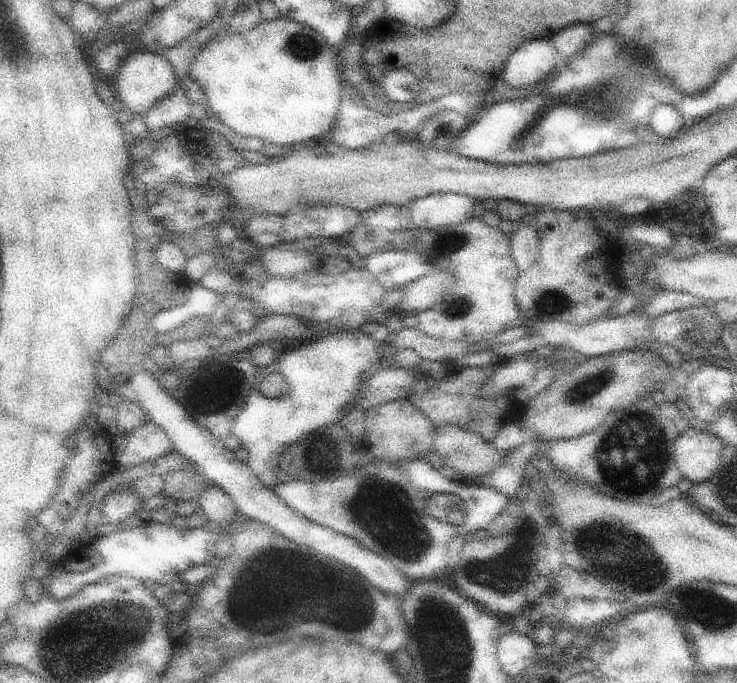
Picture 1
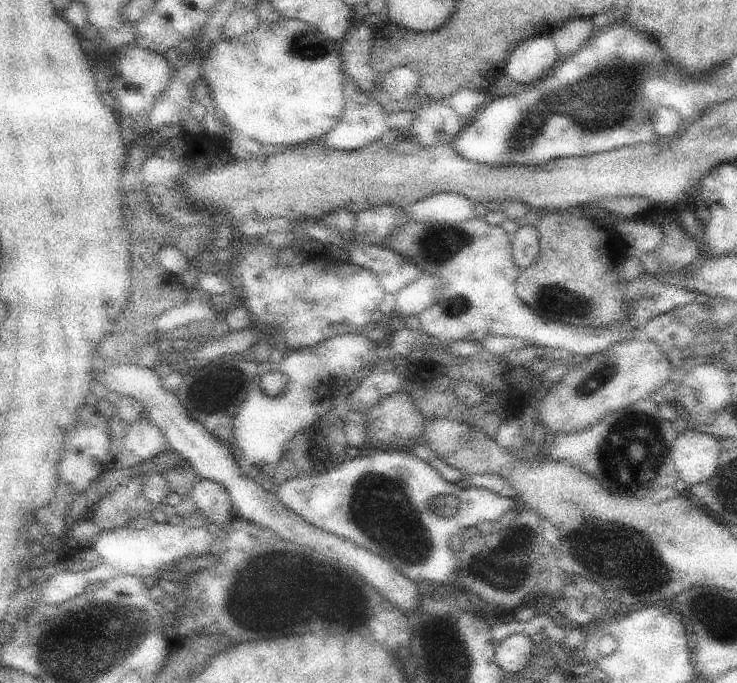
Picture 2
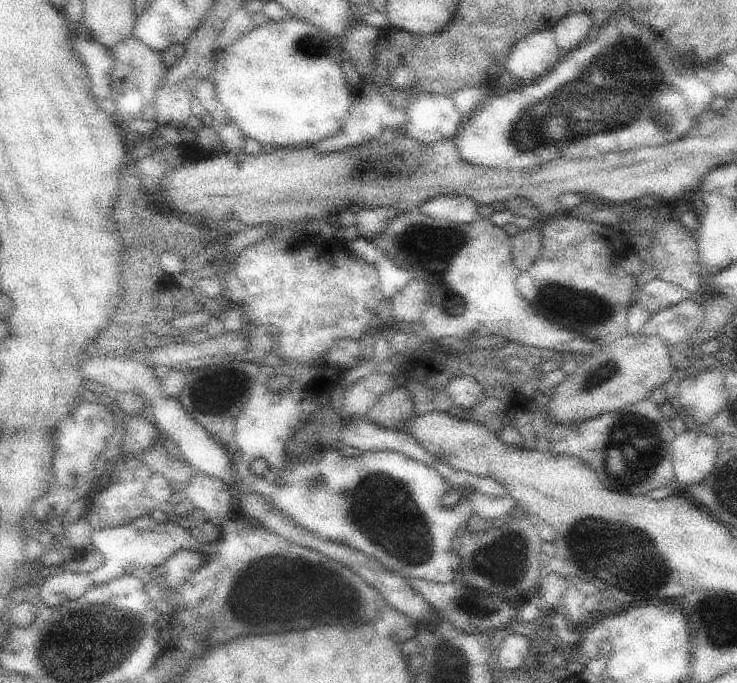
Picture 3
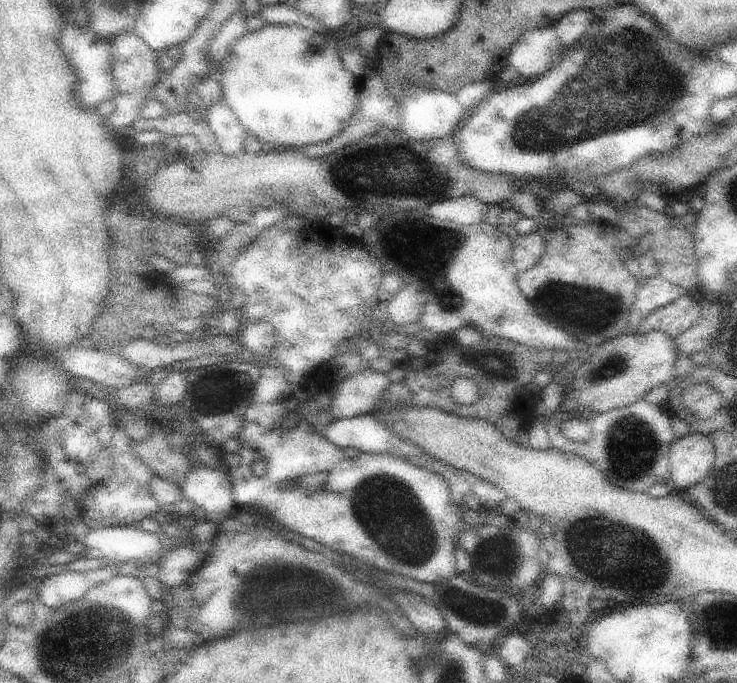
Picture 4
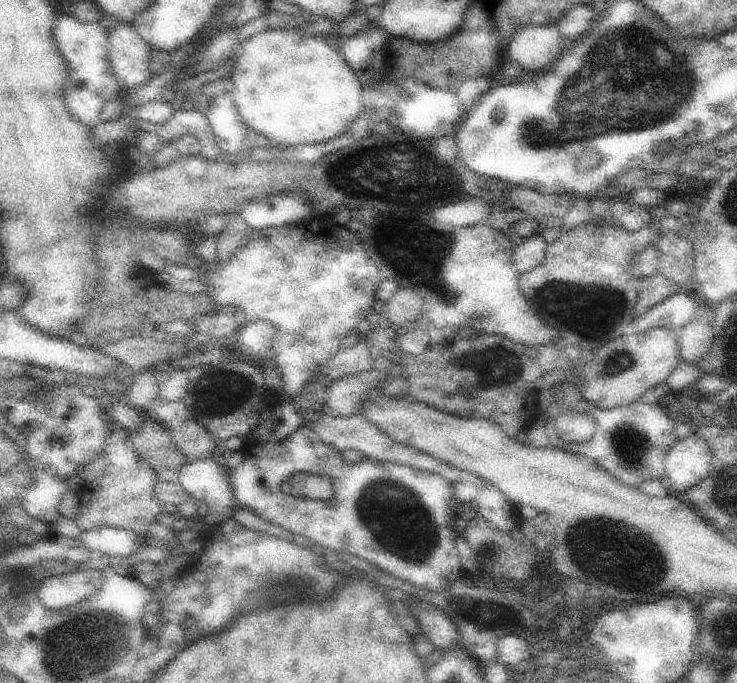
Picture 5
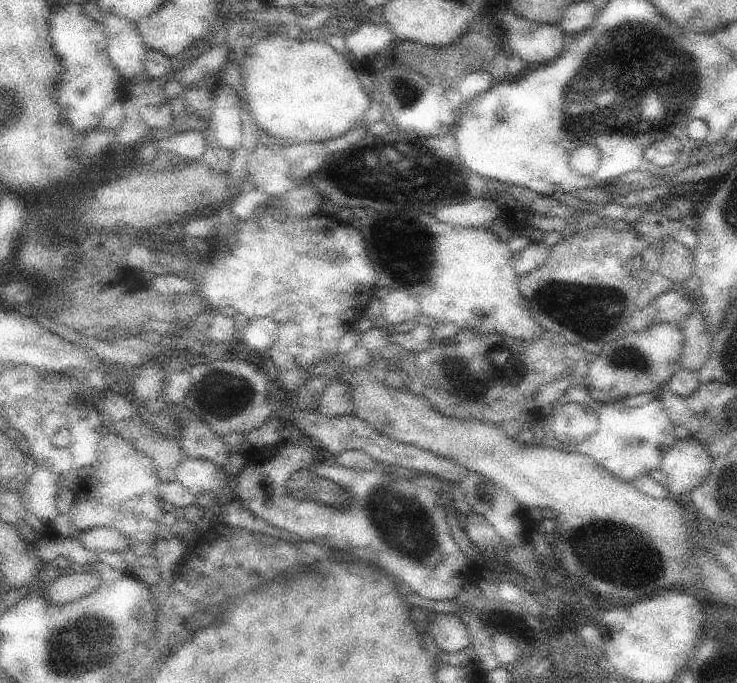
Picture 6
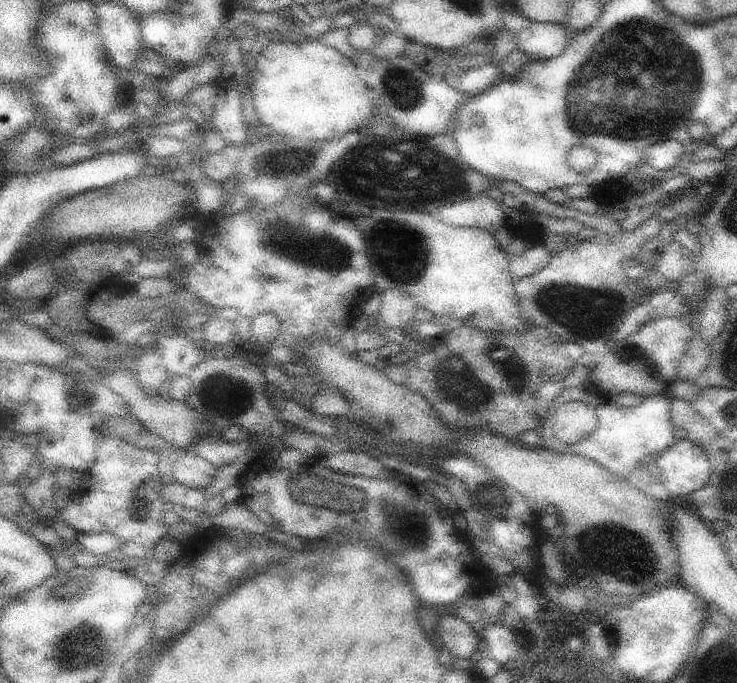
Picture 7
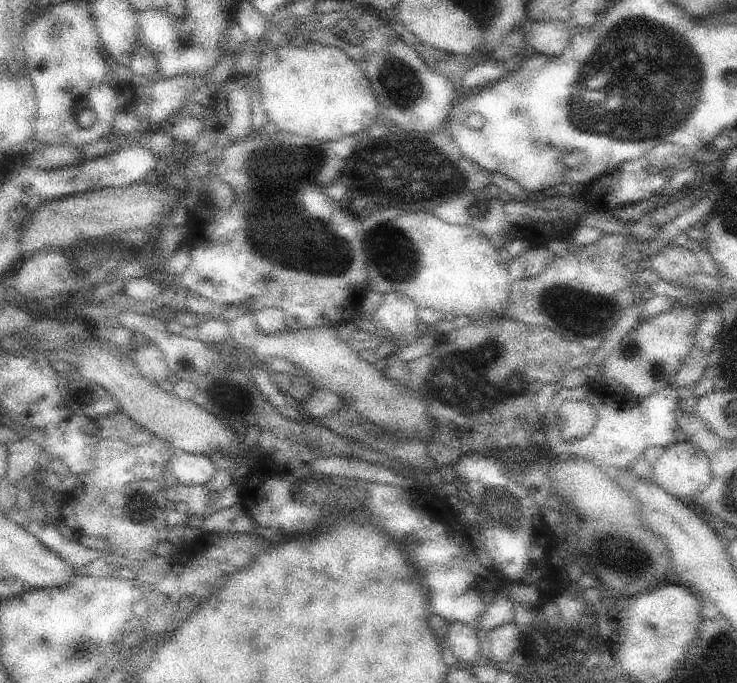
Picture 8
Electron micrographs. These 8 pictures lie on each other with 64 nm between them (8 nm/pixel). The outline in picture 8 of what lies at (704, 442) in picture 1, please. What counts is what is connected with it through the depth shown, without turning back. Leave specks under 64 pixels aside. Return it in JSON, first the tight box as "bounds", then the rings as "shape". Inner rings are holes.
{"bounds":[653,441,712,503],"shape":[[[690,441],[676,442],[653,465],[654,481],[668,494],[687,503],[712,482],[712,469],[704,451]]]}

